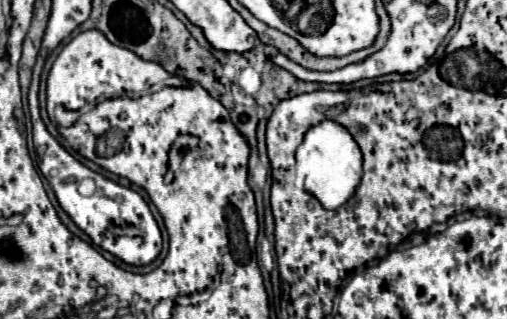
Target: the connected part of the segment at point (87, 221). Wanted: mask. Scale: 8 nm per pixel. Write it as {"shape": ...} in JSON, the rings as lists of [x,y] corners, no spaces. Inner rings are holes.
{"shape":[[[34,69],[32,73],[32,85],[28,91],[28,106],[30,115],[32,115],[32,135],[34,135],[34,145],[46,145],[46,155],[40,161],[40,171],[44,173],[46,181],[50,183],[52,191],[56,193],[56,199],[60,203],[60,207],[72,217],[72,221],[92,239],[94,245],[102,247],[104,251],[116,255],[118,259],[122,259],[128,265],[148,265],[152,263],[162,249],[162,235],[160,229],[156,225],[156,219],[148,207],[148,203],[142,199],[142,195],[138,195],[136,191],[122,187],[106,177],[102,177],[100,173],[94,173],[92,169],[88,169],[86,165],[82,165],[80,161],[76,161],[48,131],[46,125],[40,117],[39,107],[39,86],[40,73],[42,69]],[[84,179],[92,179],[96,183],[96,191],[88,197],[78,193],[78,185]]]}

